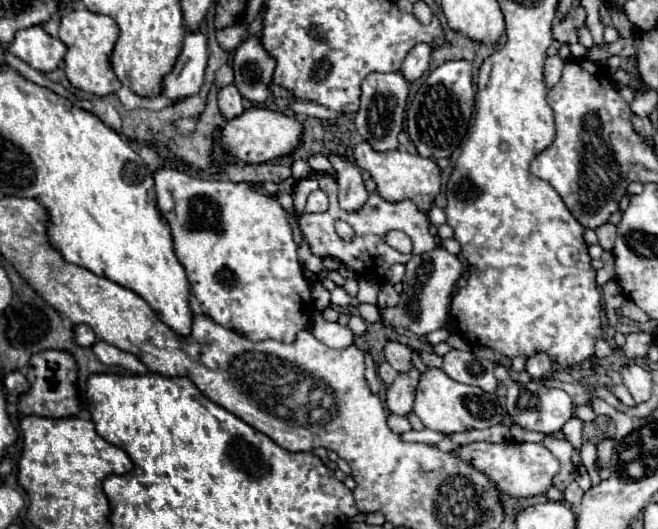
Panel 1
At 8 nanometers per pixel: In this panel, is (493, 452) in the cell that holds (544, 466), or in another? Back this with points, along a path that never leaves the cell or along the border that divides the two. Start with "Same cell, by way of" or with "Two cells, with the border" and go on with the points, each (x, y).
Same cell, by way of (516, 467)

